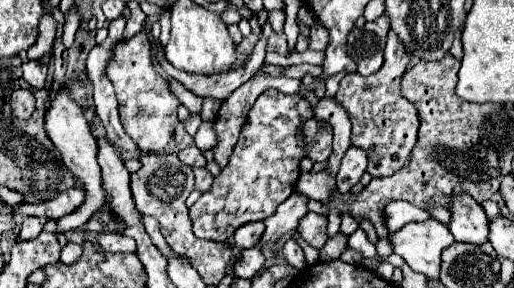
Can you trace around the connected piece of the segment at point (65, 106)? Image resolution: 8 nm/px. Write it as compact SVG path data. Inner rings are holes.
M59 88L57 92L51 94L51 108L45 114L45 128L47 128L47 136L51 138L51 142L55 144L55 148L61 152L61 160L63 164L73 172L73 176L77 178L77 182L81 184L83 192L85 192L85 200L83 204L57 220L57 232L67 232L67 230L77 230L81 228L91 216L95 216L97 212L101 212L101 208L107 204L107 192L103 188L103 172L101 166L97 162L97 140L91 134L91 128L83 116L81 106L77 106L73 102L73 98L69 96L69 92L65 88Z

